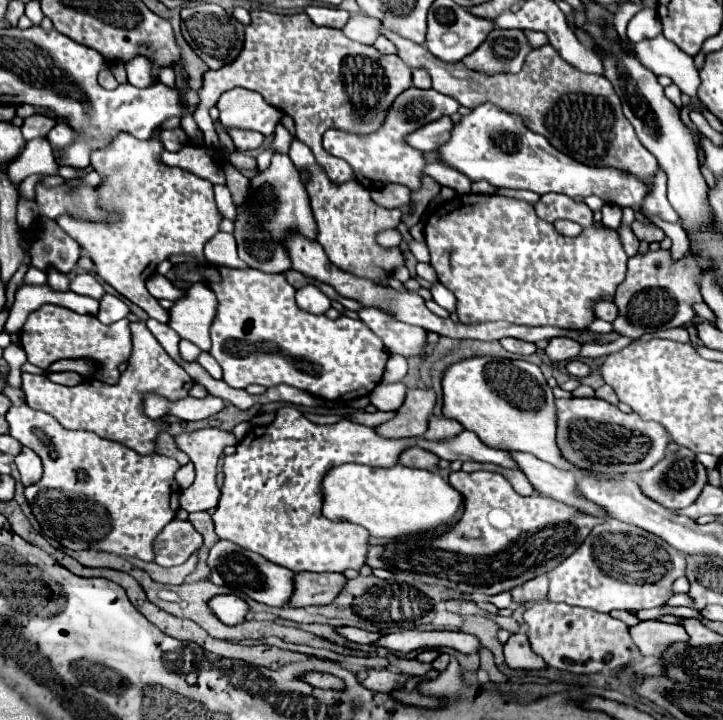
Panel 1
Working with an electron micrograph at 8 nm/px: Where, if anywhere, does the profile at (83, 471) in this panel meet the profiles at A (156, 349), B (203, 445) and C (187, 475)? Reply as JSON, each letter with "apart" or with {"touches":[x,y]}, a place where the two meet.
{"A":{"touches":[88,431]},"B":{"touches":[178,498]},"C":{"touches":[175,479]}}

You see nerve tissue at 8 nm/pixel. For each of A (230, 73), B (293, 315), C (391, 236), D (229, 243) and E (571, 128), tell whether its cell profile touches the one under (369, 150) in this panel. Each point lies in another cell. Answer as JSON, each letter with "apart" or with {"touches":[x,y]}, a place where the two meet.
{"A":{"touches":[356,132]},"B":"apart","C":"apart","D":"apart","E":{"touches":[446,95]}}

